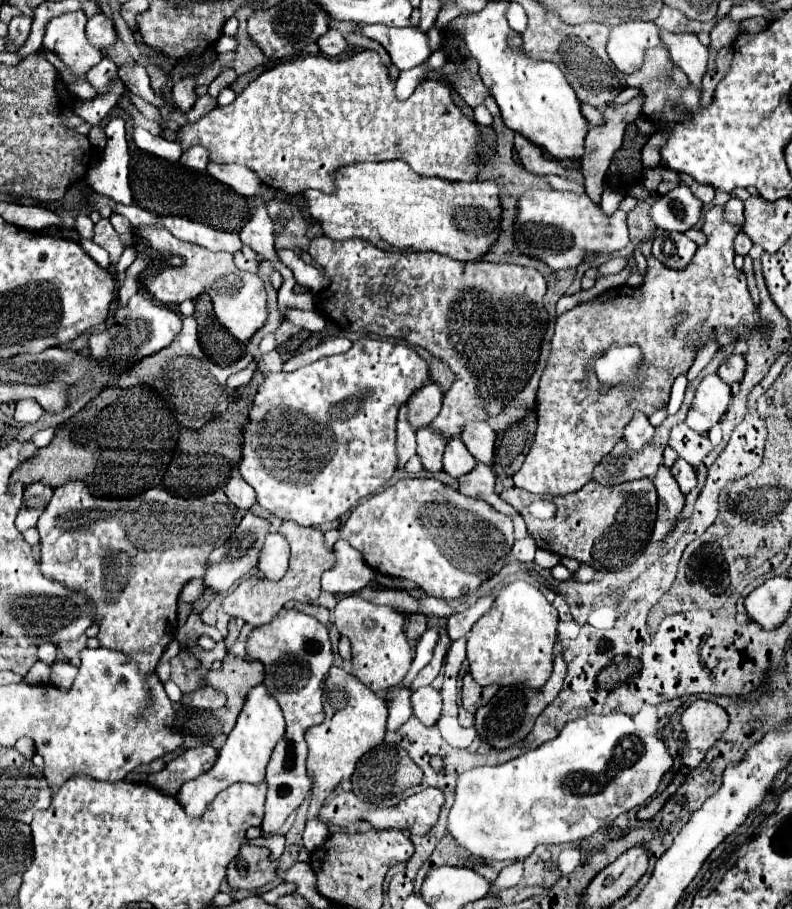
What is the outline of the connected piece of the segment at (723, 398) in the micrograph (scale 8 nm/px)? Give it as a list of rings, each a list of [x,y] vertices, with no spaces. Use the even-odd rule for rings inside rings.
[[[718,375],[704,377],[698,385],[694,405],[688,411],[686,425],[700,435],[708,433],[726,413],[730,399],[730,387]]]

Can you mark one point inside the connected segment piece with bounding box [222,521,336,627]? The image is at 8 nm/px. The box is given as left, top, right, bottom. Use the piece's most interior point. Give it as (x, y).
(256, 600)

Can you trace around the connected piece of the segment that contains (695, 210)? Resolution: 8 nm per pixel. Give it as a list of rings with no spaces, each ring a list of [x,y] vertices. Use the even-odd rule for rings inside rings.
[[[680,183],[668,195],[658,195],[658,201],[654,203],[650,215],[660,229],[688,231],[702,217],[702,203],[684,183]]]

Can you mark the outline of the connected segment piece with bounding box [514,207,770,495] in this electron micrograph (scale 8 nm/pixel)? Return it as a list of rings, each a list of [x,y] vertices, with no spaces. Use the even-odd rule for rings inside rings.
[[[714,207],[704,215],[702,231],[706,233],[708,241],[704,247],[698,247],[692,263],[688,263],[684,271],[672,271],[670,267],[664,267],[658,259],[648,257],[648,273],[640,287],[614,287],[600,297],[582,303],[558,317],[548,365],[544,369],[538,389],[536,437],[522,469],[514,475],[516,487],[538,495],[568,495],[580,491],[590,481],[592,469],[622,439],[622,431],[632,419],[634,411],[642,411],[646,417],[650,417],[654,411],[668,405],[672,379],[692,367],[700,347],[704,347],[712,337],[718,341],[720,349],[742,339],[742,319],[744,331],[752,331],[756,327],[766,333],[770,331],[770,325],[760,319],[758,307],[750,297],[750,291],[746,287],[746,275],[734,267],[734,237],[738,233],[738,227],[726,223],[722,215],[722,207]],[[692,331],[700,333],[694,347],[690,345]],[[612,343],[636,345],[642,349],[644,375],[640,375],[640,387],[636,391],[624,391],[624,387],[612,387],[612,391],[604,391],[604,387],[600,387],[600,383],[596,383],[596,379],[588,375],[588,359],[596,359],[596,355],[602,355],[602,351],[606,351]]]

